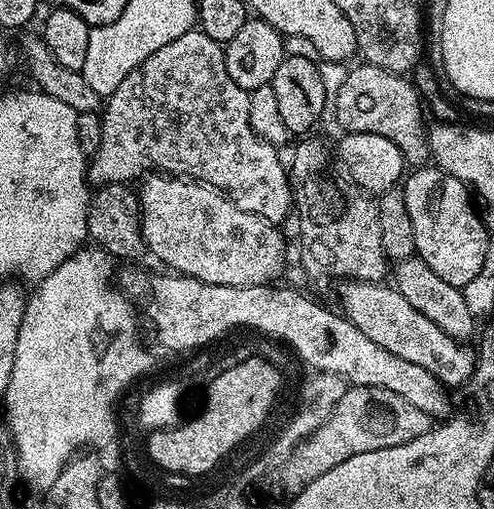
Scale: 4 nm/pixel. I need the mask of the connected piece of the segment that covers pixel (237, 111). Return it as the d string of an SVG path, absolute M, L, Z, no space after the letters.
M193 28L189 32L185 32L185 36L177 36L177 40L165 44L165 48L157 48L157 52L153 52L153 56L149 56L137 68L133 68L133 72L129 72L129 76L125 76L125 80L121 80L121 84L117 84L113 93L106 95L105 105L101 110L103 127L99 130L99 147L95 150L95 159L92 162L90 159L89 165L86 167L86 175L96 187L109 185L111 182L131 184L134 178L139 180L152 172L178 176L197 182L208 182L209 185L222 190L230 202L237 204L237 208L241 208L241 212L261 216L267 222L283 224L287 218L287 213L290 215L293 210L293 183L284 159L283 162L279 159L280 151L265 140L259 139L254 134L253 128L250 127L249 102L250 93L237 84L233 84L233 76L229 76L229 68L225 68L224 47L218 42L209 40L209 36L205 36L202 30Z

